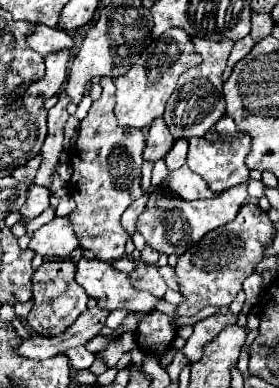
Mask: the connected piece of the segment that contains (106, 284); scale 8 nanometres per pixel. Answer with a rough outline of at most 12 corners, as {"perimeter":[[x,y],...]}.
{"perimeter":[[83,258],[75,278],[107,310],[151,312],[157,296],[135,290],[111,262]]}

